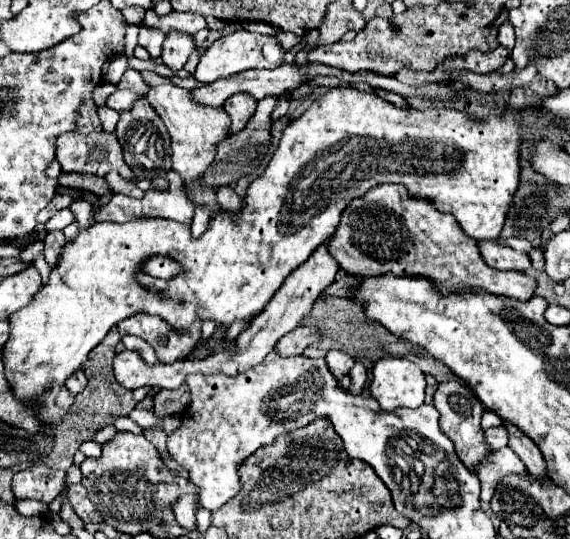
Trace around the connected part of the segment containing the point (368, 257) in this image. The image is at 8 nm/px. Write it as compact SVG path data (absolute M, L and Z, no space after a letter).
M379 185L351 201L329 239L329 253L341 269L355 277L425 277L441 295L485 291L497 297L529 301L537 283L521 271L497 271L485 265L479 247L465 237L455 217L435 211L425 199L411 199L403 185Z

